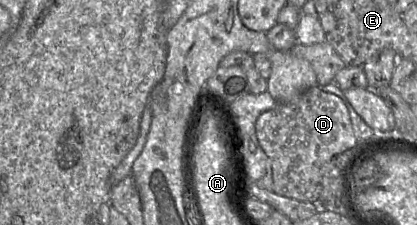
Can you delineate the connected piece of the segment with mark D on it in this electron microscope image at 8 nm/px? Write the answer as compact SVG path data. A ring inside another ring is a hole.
M319 86L306 90L296 102L277 103L274 108L263 112L256 120L255 130L260 146L271 161L273 192L309 203L319 203L322 192L321 168L335 156L358 145L345 104L337 96L322 91Z

